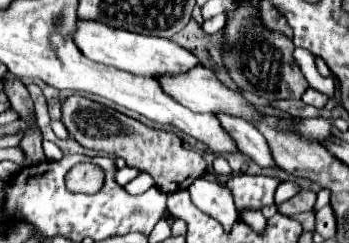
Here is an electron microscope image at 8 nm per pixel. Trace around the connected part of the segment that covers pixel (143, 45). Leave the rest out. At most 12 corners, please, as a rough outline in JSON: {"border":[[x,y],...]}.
{"border":[[77,19],[87,59],[133,75],[177,75],[199,65],[169,39]]}

